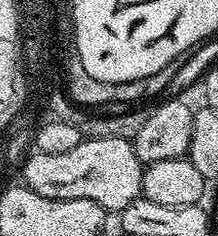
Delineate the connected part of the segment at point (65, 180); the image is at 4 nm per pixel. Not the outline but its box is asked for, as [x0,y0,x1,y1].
[18,137,145,213]

